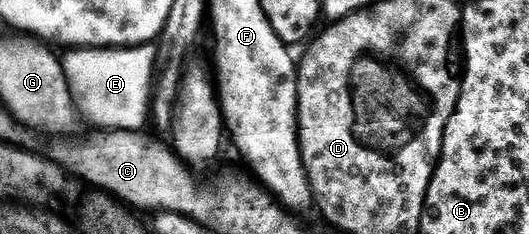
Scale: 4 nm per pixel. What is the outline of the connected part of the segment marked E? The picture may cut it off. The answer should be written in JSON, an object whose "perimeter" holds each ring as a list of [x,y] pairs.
{"perimeter":[[[144,44],[133,47],[104,47],[104,48],[79,48],[70,51],[71,54],[64,57],[64,70],[67,81],[77,91],[78,97],[88,108],[87,112],[91,116],[99,118],[103,126],[111,128],[110,130],[137,132],[148,122],[152,97],[155,89],[155,79],[157,76],[158,65],[158,47],[153,44]]]}

